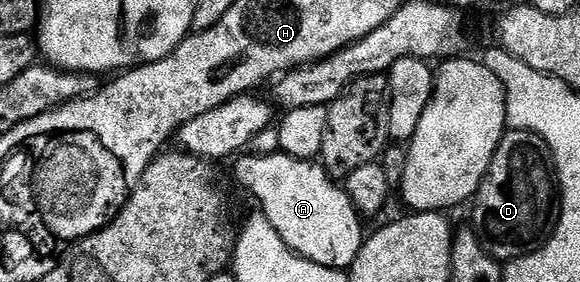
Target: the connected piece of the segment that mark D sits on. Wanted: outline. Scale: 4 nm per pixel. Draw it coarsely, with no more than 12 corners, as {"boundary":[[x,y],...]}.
{"boundary":[[510,130],[472,197],[499,262],[538,252],[558,225],[548,145]]}

